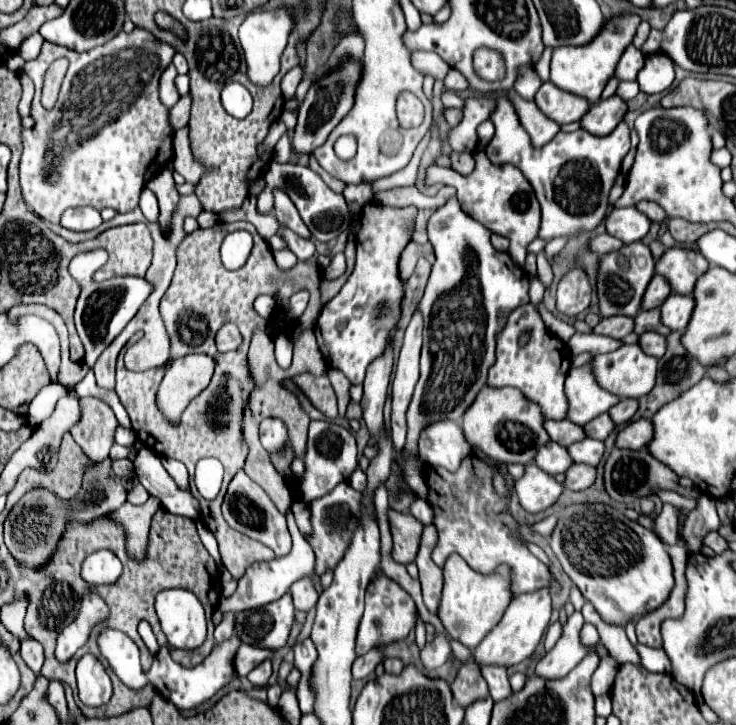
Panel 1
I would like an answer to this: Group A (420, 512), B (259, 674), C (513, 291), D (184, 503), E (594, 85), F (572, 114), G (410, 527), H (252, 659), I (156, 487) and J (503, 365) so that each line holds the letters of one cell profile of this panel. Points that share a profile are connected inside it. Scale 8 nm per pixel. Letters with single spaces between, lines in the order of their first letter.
A
B
C
D I
E
F
G
H
J

